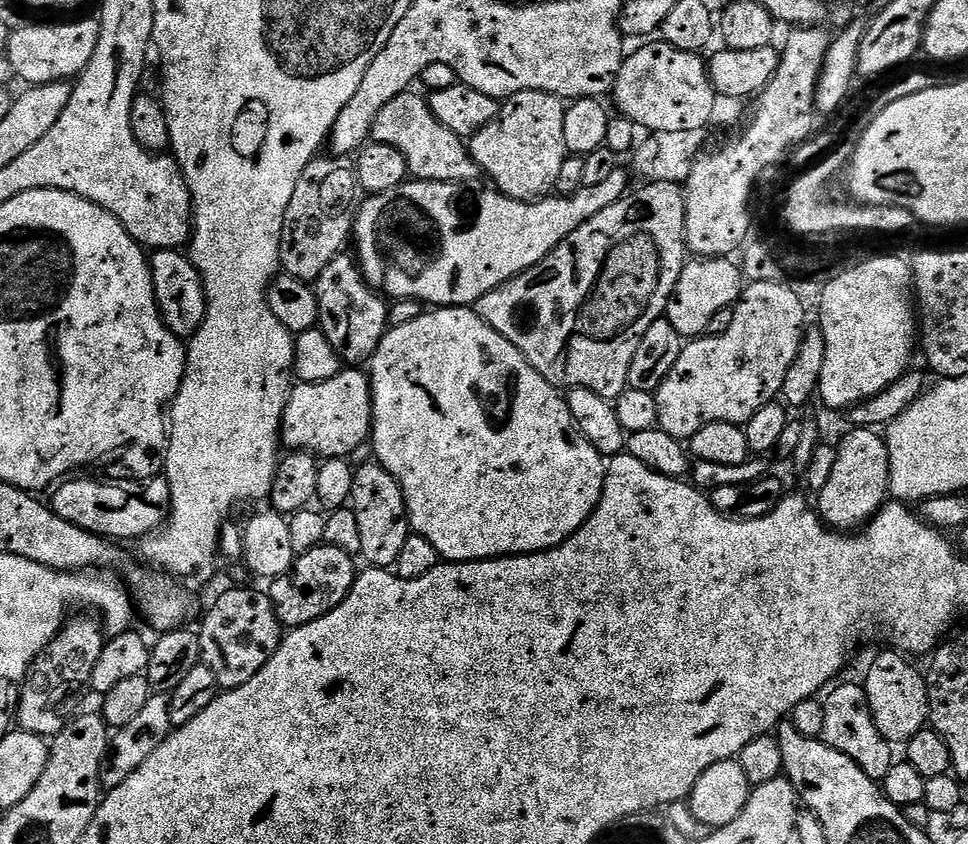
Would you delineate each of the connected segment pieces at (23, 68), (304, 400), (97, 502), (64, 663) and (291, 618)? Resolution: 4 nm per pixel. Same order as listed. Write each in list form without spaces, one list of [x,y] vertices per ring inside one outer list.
[[[96,18],[76,20],[73,24],[28,24],[13,31],[6,51],[17,77],[24,79],[25,85],[53,84],[55,80],[68,82],[79,77],[90,58],[94,58],[99,33],[100,22]]]
[[[356,366],[345,367],[334,378],[313,384],[297,383],[289,391],[280,423],[280,438],[288,450],[312,453],[317,458],[348,458],[372,431],[372,386]]]
[[[92,474],[65,479],[51,489],[50,507],[58,518],[66,518],[66,522],[113,542],[139,541],[163,529],[164,521],[172,511],[172,491],[163,475],[151,476],[148,480],[124,478],[121,484],[112,480],[95,480],[88,475]]]
[[[73,615],[65,620],[58,635],[45,646],[42,654],[38,654],[38,658],[30,666],[19,689],[19,707],[14,715],[19,731],[55,738],[63,730],[69,715],[68,703],[75,696],[89,691],[94,666],[106,643],[106,629],[95,615],[84,615],[88,616]]]
[[[325,544],[301,553],[295,559],[291,571],[273,579],[268,588],[281,625],[289,629],[299,628],[336,609],[346,599],[356,581],[358,567],[353,560],[351,553]]]

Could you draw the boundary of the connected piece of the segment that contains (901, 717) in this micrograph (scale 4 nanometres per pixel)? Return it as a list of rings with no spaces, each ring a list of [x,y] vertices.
[[[884,650],[880,657],[868,668],[868,673],[862,677],[862,683],[866,690],[866,698],[870,702],[870,714],[874,718],[874,726],[882,733],[893,746],[907,745],[914,734],[918,734],[929,723],[928,718],[928,682],[923,671],[920,672],[911,664],[907,655],[896,650]]]

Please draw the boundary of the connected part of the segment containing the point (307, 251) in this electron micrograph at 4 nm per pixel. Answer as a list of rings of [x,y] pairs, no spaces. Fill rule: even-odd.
[[[317,155],[302,170],[282,222],[280,268],[305,282],[315,282],[330,261],[345,251],[344,243],[349,243],[356,210],[362,203],[355,167],[347,159],[324,155]]]

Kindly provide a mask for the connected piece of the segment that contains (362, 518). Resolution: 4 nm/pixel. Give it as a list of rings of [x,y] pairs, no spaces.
[[[377,461],[359,465],[354,470],[350,507],[358,518],[362,546],[359,553],[371,567],[389,569],[395,565],[399,551],[410,534],[408,511],[401,486]]]

